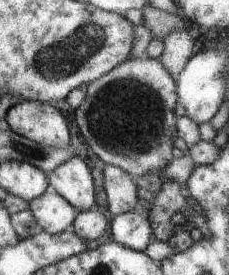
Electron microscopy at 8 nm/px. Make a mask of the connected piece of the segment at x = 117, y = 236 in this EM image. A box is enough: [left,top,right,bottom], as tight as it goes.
[111,209,154,252]

